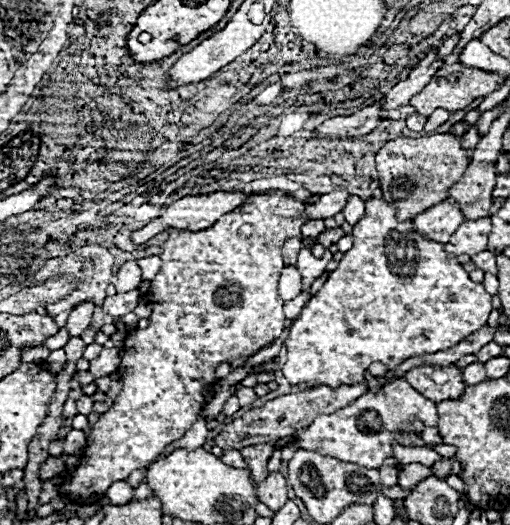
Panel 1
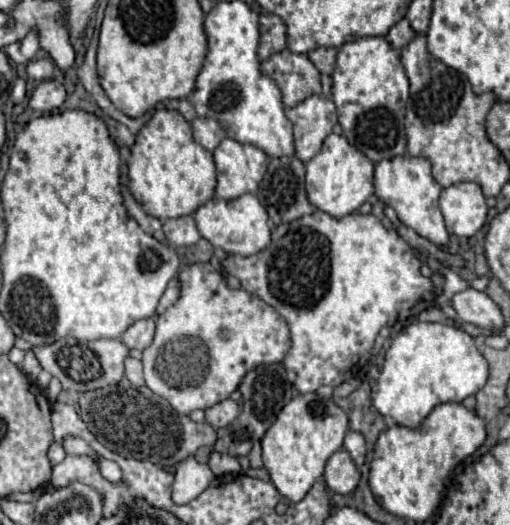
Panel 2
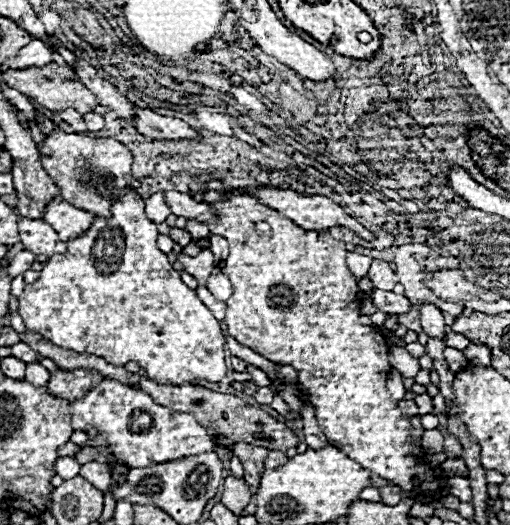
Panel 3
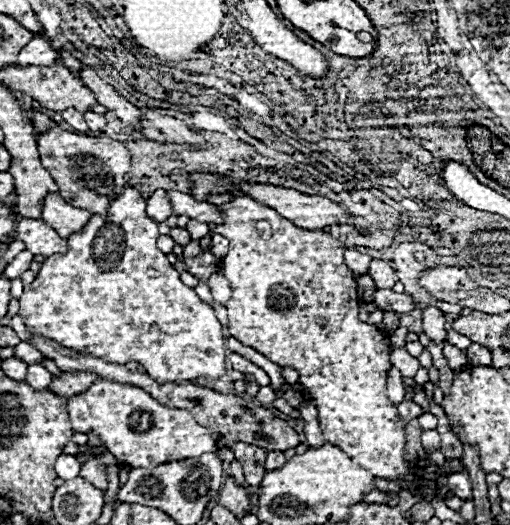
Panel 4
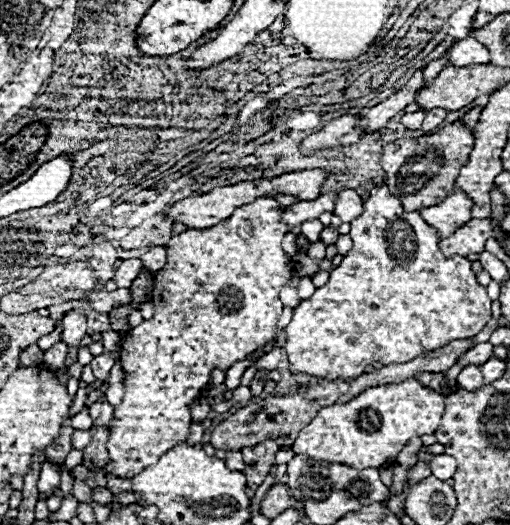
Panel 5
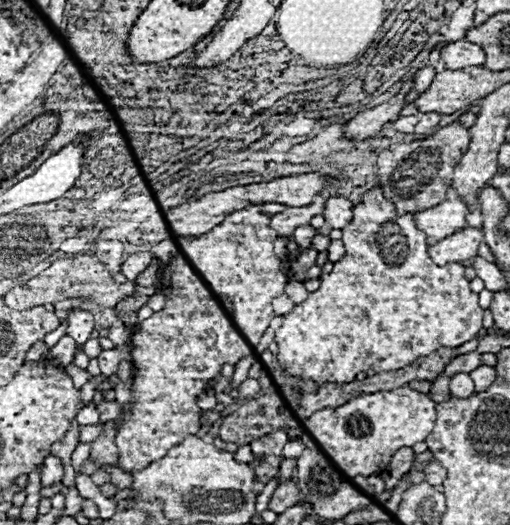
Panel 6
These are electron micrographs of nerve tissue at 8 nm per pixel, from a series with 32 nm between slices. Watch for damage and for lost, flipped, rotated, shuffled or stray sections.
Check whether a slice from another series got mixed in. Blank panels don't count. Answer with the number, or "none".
2

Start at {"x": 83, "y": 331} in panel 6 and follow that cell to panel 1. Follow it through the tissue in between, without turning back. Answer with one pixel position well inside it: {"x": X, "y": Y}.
{"x": 79, "y": 322}

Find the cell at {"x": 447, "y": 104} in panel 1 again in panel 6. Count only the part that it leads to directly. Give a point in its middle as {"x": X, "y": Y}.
{"x": 451, "y": 90}

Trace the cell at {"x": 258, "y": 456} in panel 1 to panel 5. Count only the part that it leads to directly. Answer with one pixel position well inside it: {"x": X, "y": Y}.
{"x": 258, "y": 459}

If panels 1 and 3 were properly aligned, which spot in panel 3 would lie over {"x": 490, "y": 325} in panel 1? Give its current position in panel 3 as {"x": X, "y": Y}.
{"x": 19, "y": 325}

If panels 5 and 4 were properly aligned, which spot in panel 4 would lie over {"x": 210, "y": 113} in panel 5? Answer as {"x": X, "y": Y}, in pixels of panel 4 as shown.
{"x": 299, "y": 113}

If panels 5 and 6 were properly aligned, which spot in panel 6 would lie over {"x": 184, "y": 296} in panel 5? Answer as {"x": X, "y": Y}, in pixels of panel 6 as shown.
{"x": 194, "y": 288}

